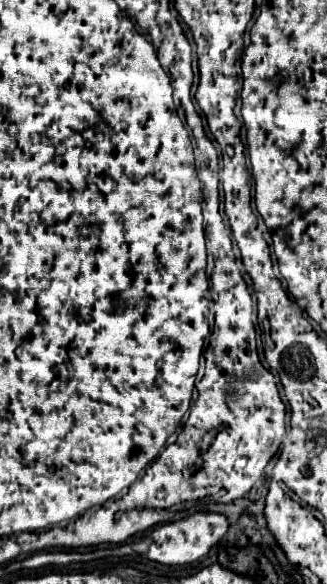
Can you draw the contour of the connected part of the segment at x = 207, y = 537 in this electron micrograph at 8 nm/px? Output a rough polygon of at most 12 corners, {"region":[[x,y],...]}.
{"region":[[197,514],[147,534],[147,558],[191,564],[223,538],[221,514]]}

